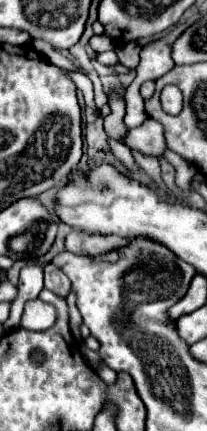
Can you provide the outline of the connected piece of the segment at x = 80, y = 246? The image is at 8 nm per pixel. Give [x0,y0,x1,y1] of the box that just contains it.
[66,231,128,255]

